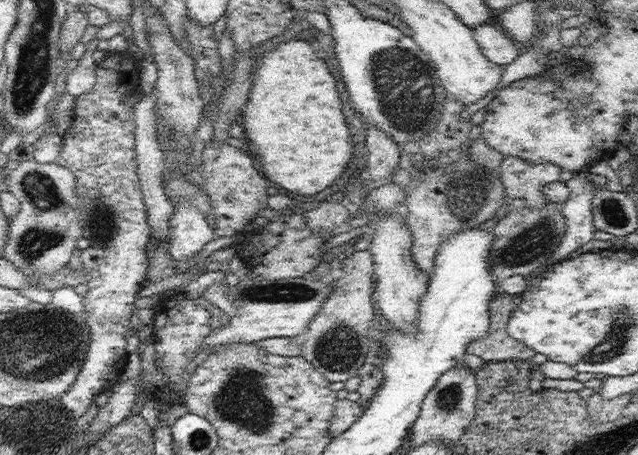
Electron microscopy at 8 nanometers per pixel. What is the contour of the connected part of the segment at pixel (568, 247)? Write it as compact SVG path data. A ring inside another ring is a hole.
M587 169L574 173L572 178L565 183L569 187L570 195L561 207L567 223L567 232L561 245L543 269L553 263L564 261L569 254L581 249L593 239L596 231L592 215L592 200L598 188L590 179Z

